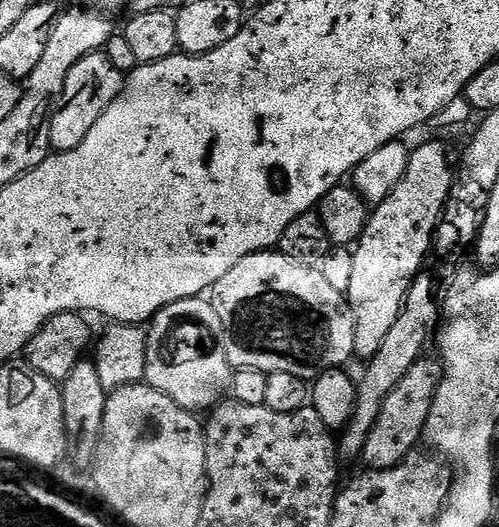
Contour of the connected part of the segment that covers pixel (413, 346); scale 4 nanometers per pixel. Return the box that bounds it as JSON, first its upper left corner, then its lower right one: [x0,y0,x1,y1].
[338,270,442,457]

